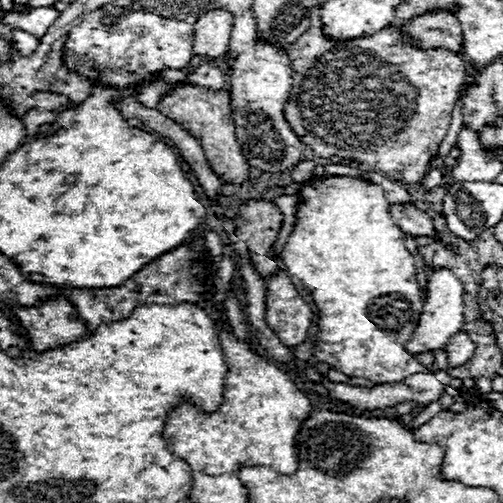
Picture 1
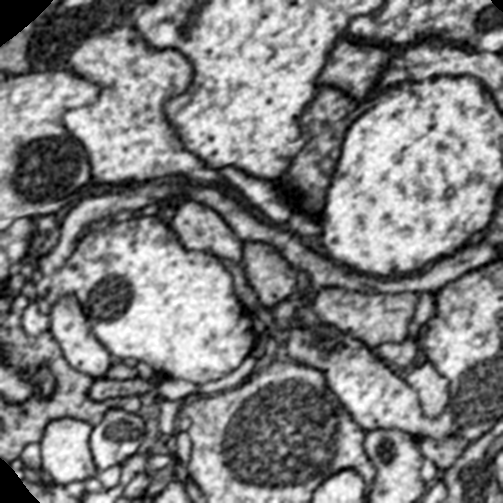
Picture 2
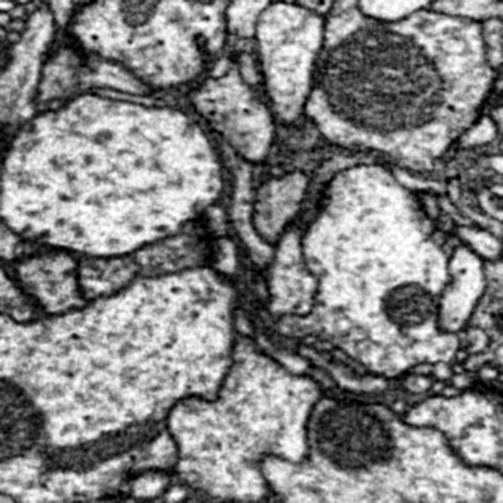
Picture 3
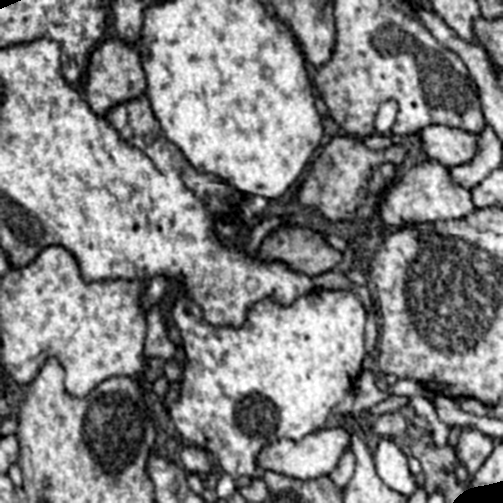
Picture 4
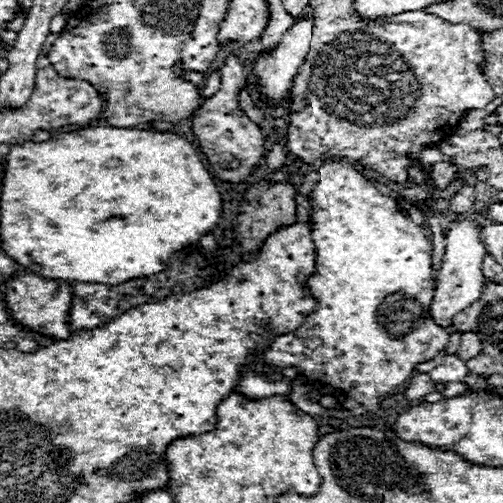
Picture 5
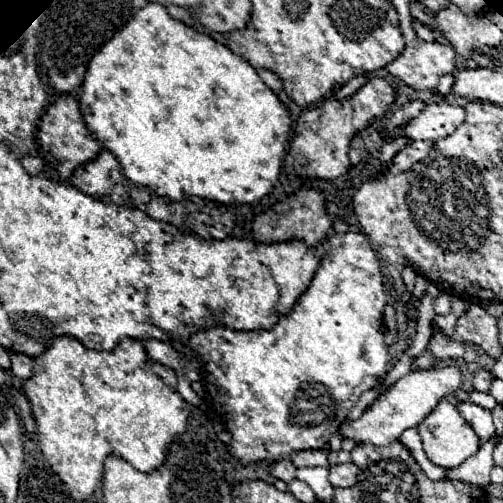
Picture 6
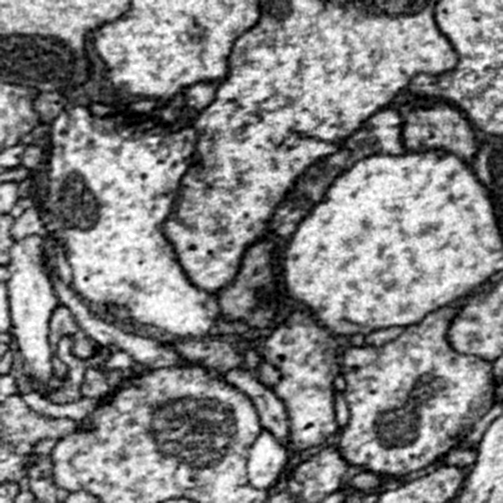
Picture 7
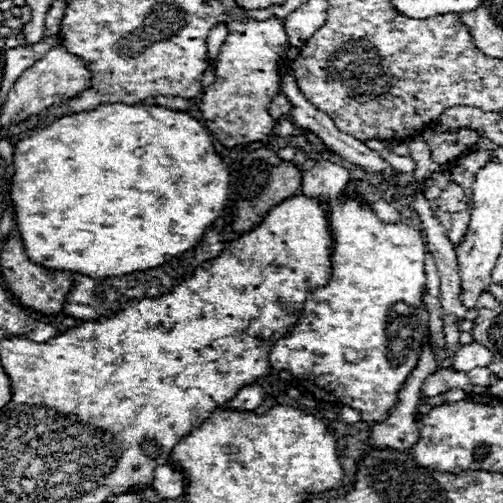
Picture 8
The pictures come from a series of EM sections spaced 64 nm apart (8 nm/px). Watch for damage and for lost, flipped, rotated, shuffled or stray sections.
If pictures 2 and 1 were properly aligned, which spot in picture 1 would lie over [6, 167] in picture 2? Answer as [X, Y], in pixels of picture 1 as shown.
[374, 479]

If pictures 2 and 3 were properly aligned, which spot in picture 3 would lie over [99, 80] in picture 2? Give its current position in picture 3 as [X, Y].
[243, 456]

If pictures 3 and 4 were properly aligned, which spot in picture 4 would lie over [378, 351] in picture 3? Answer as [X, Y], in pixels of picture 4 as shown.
[203, 406]

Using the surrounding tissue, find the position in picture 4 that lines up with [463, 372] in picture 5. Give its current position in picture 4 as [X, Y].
[227, 498]

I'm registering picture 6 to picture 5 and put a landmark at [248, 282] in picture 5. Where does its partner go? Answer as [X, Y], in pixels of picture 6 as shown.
[232, 266]

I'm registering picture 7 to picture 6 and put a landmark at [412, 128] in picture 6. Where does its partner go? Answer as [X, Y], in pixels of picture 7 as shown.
[271, 430]

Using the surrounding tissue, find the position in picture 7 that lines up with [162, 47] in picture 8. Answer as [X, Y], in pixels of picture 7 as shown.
[391, 396]

